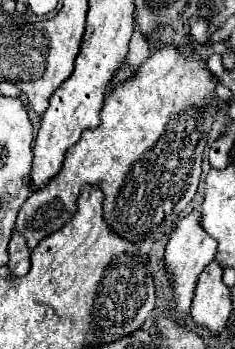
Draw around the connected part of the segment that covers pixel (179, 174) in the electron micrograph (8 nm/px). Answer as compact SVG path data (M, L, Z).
M164 46L162 50L158 50L154 56L150 56L140 68L138 68L138 74L132 78L132 80L126 80L122 84L118 84L104 100L104 106L102 106L102 112L100 112L100 120L102 124L94 130L86 130L80 138L78 144L74 144L72 148L68 148L66 152L66 162L64 162L64 168L60 170L60 174L56 178L52 178L44 188L36 190L30 194L30 198L26 200L26 204L20 208L20 214L18 214L18 220L16 220L16 230L22 232L28 240L28 248L32 250L40 240L44 240L46 236L50 236L52 232L60 230L64 224L70 222L70 218L74 218L76 210L78 210L78 196L80 196L80 190L84 184L92 184L92 186L98 186L104 194L104 222L108 224L108 228L122 236L124 240L130 240L134 244L150 238L150 240L160 240L164 234L172 232L174 228L174 222L178 220L180 212L186 208L186 204L194 198L196 194L196 188L198 188L198 178L200 178L200 166L202 166L202 152L204 152L204 146L206 146L206 136L210 134L210 128L212 128L212 122L214 122L214 114L216 114L216 96L214 96L214 86L216 86L216 80L212 78L212 72L206 68L204 60L200 56L196 56L192 50L188 50L186 56L182 56L174 46Z

